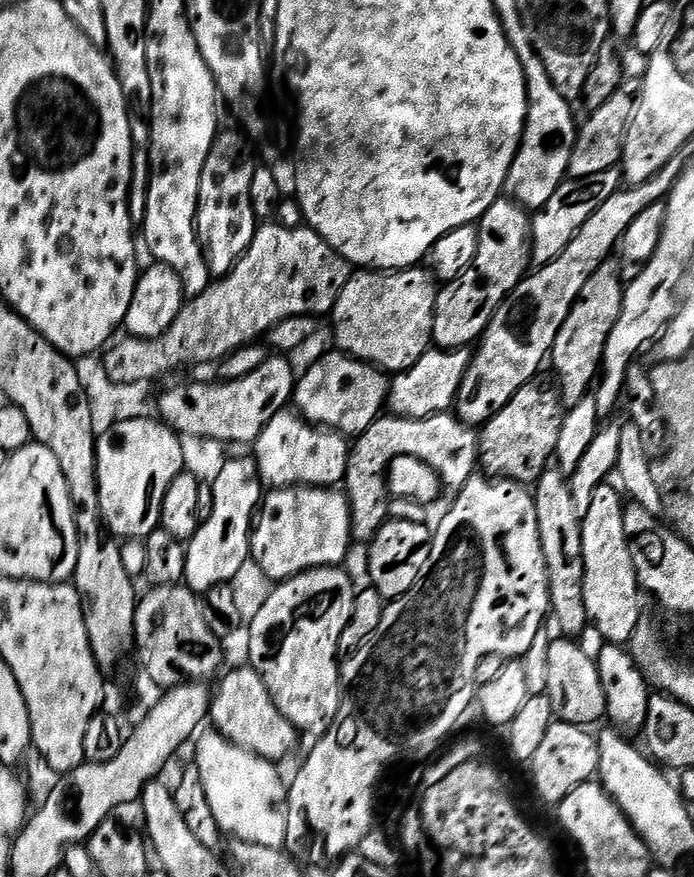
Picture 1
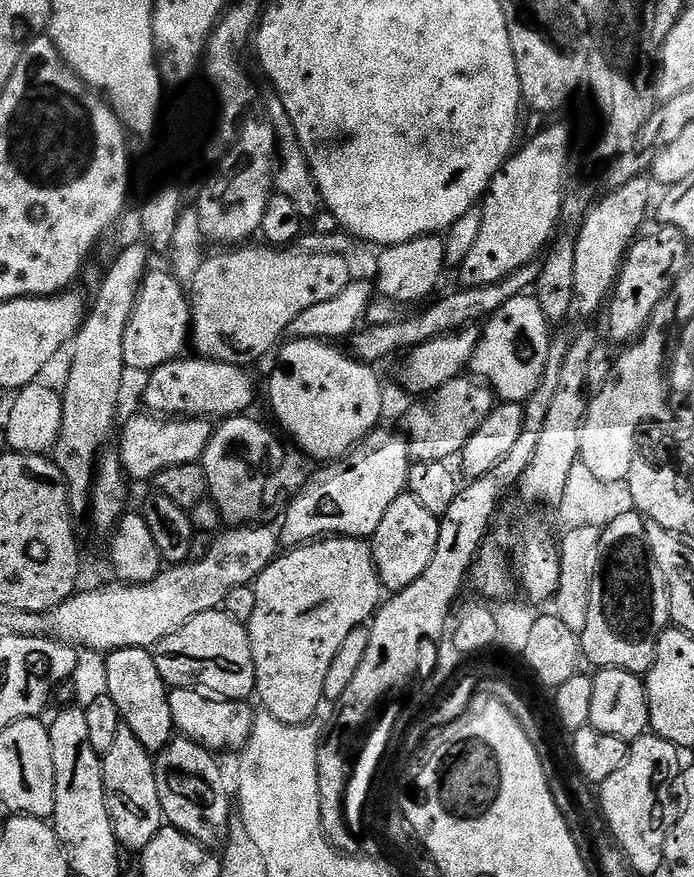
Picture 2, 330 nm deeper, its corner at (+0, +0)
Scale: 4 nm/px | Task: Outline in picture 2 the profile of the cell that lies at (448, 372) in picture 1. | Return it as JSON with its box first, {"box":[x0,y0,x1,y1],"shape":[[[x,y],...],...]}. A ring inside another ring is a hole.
{"box":[471,294,550,404],"shape":[[[525,294],[510,298],[510,302],[506,302],[489,316],[483,325],[480,341],[476,343],[472,354],[471,371],[487,384],[501,401],[520,404],[528,400],[538,386],[548,361],[548,327],[550,321],[543,316],[542,308],[534,295]]]}

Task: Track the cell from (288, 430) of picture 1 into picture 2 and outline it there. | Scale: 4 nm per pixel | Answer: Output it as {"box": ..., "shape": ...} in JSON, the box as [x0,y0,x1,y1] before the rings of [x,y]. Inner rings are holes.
{"box":[268,339,384,462],"shape":[[[289,339],[287,343],[279,349],[281,352],[276,360],[276,369],[268,376],[268,400],[272,403],[272,412],[306,455],[320,460],[316,462],[335,462],[347,456],[371,432],[377,431],[379,424],[376,423],[384,412],[384,392],[376,377],[377,369],[326,340]]]}

